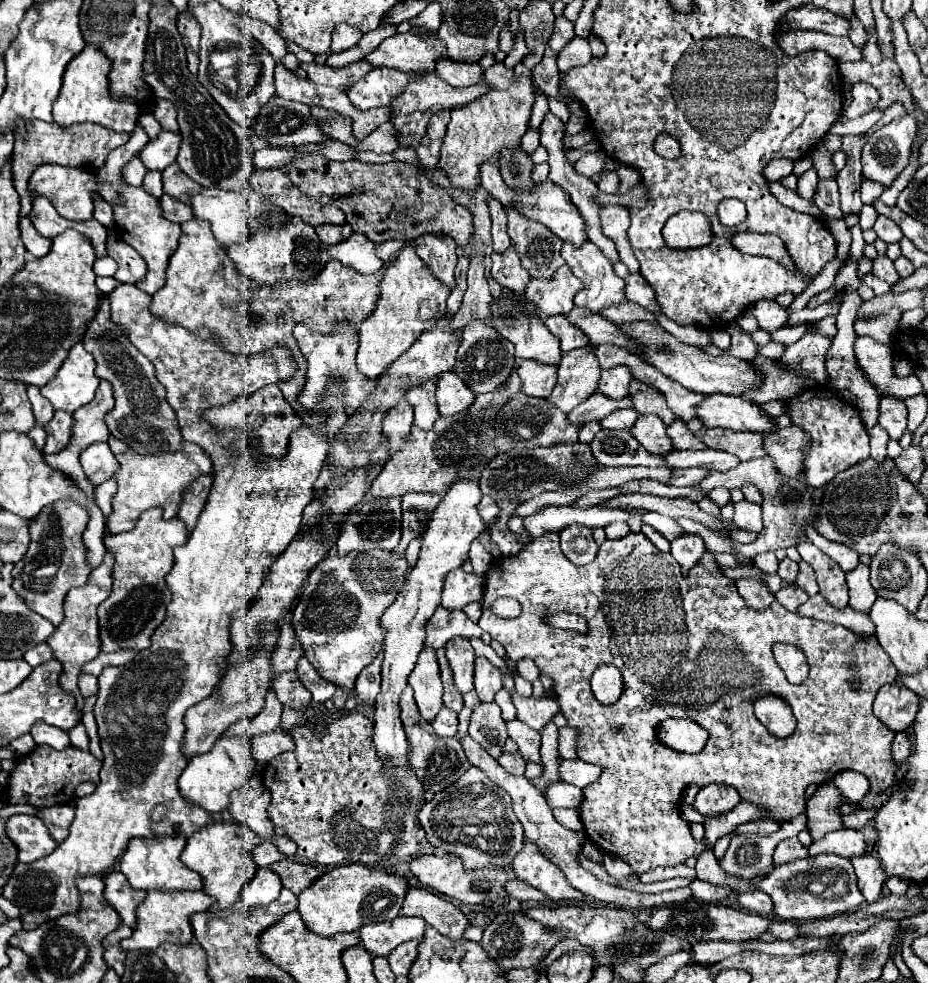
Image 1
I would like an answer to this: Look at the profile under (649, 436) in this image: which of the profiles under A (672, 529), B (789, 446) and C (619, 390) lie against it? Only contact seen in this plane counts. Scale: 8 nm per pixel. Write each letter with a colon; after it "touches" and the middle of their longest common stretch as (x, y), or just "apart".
A: apart
B: apart
C: apart

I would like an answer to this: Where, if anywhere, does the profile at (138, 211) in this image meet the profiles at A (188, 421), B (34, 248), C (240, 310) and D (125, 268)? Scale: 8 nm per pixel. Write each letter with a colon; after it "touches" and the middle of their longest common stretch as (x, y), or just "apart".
A: touches (142, 290)
B: apart
C: touches (168, 261)
D: touches (136, 252)

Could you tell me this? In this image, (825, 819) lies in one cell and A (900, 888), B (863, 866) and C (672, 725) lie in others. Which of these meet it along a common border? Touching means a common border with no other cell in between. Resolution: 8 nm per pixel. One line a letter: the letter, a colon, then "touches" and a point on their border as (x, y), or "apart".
A: apart
B: apart
C: apart

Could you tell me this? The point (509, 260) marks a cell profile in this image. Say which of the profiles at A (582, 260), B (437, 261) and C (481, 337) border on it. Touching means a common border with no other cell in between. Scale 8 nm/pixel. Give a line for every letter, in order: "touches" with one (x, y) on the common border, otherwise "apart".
A: apart
B: apart
C: apart

